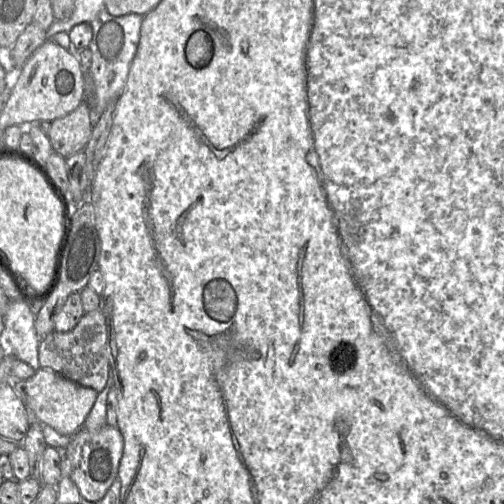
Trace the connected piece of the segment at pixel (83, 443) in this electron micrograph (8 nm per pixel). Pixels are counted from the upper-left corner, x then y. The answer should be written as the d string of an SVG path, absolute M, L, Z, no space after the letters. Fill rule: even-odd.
M108 424L91 431L80 428L66 447L70 462L70 477L81 495L90 502L98 503L118 477L118 468L123 455L124 439L118 427Z

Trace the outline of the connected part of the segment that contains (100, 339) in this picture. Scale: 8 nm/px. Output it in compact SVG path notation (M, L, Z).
M102 309L84 313L70 331L53 331L39 345L39 364L82 386L101 392L109 378L110 365L106 357L107 325Z

